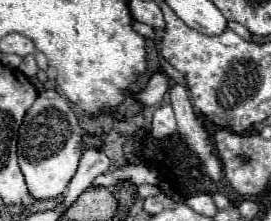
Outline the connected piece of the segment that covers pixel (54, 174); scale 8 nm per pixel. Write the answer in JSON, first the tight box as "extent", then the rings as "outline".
{"extent":[19,90,83,198],"outline":[[[45,90],[27,110],[19,128],[19,166],[33,198],[59,198],[73,178],[83,154],[81,126],[71,110],[71,104],[57,90]]]}

